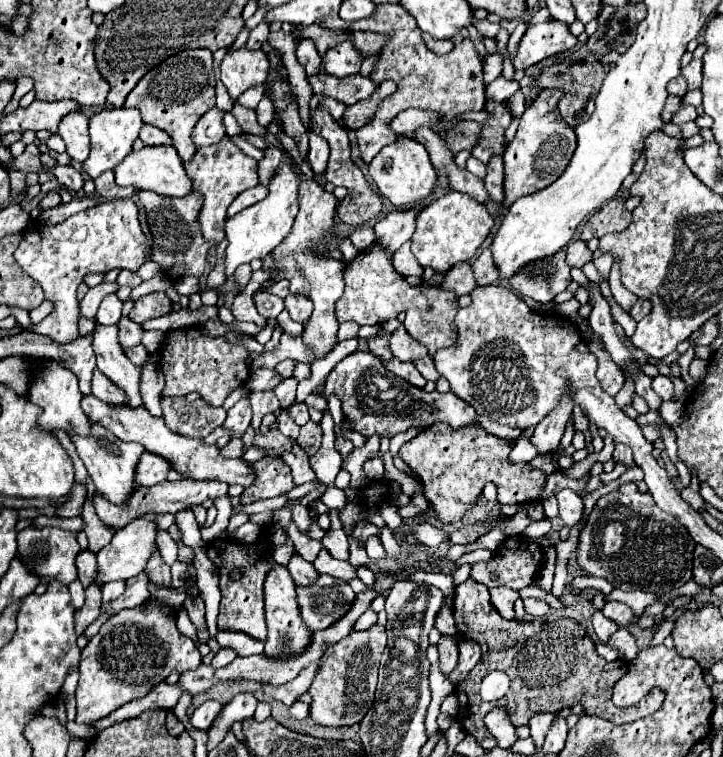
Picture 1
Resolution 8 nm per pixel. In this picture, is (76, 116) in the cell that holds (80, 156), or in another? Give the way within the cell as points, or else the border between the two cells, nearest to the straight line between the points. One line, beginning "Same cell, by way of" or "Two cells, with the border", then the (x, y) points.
Same cell, by way of (79, 155)

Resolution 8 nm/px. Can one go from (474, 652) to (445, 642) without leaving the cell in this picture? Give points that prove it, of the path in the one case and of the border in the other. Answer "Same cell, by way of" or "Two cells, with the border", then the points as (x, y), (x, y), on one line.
Two cells, with the border (447, 676), (455, 669), (455, 666), (457, 666), (459, 657), (458, 640)

